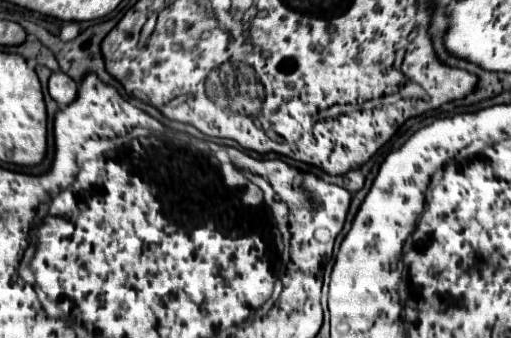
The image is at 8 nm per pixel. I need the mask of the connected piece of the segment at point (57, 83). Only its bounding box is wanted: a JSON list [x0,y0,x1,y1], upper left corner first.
[49,72,77,108]

